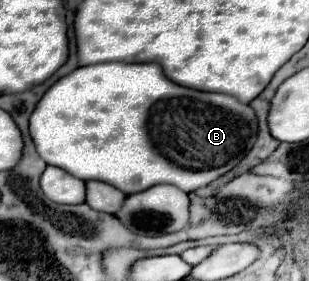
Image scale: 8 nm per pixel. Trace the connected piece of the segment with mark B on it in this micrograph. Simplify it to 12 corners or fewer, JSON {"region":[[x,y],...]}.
{"region":[[97,63],[31,113],[45,163],[191,193],[257,139],[233,95]]}

